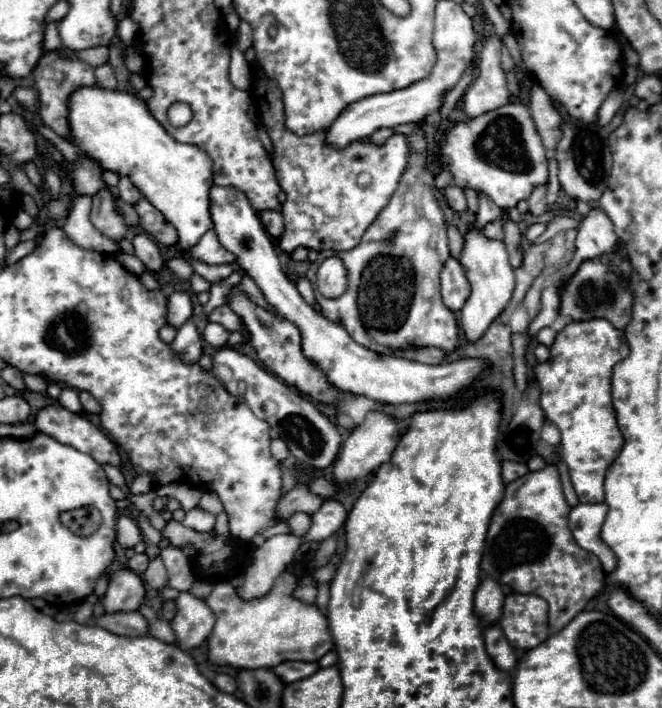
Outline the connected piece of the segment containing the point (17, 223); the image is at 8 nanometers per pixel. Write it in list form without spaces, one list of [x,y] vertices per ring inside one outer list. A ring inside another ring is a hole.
[[[18,209],[18,213],[16,213],[14,219],[12,219],[12,225],[14,225],[16,229],[20,229],[20,231],[22,231],[22,229],[28,229],[32,223],[34,223],[34,219],[32,219],[24,209]]]

